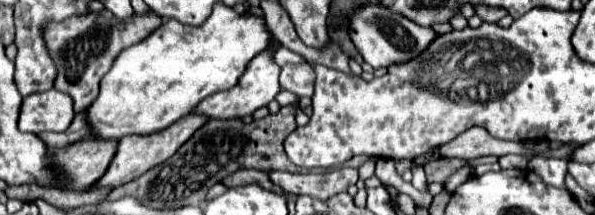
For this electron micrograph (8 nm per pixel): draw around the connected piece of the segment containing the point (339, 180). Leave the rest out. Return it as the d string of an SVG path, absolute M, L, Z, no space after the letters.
M349 168L331 170L327 174L291 174L291 172L271 172L269 178L281 186L287 194L293 196L315 196L315 198L329 198L331 194L347 190L347 186L357 182L357 174Z

